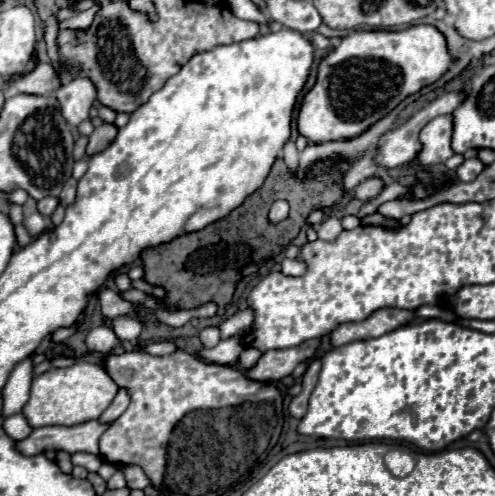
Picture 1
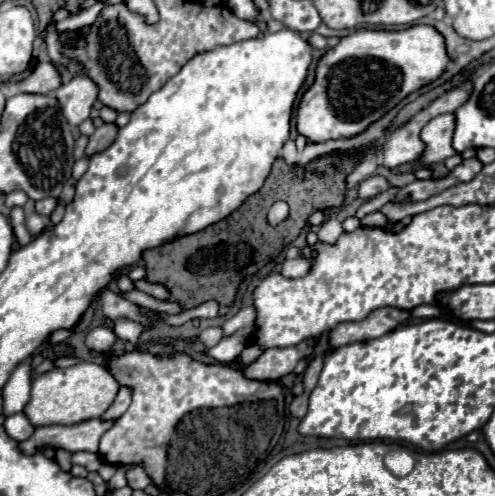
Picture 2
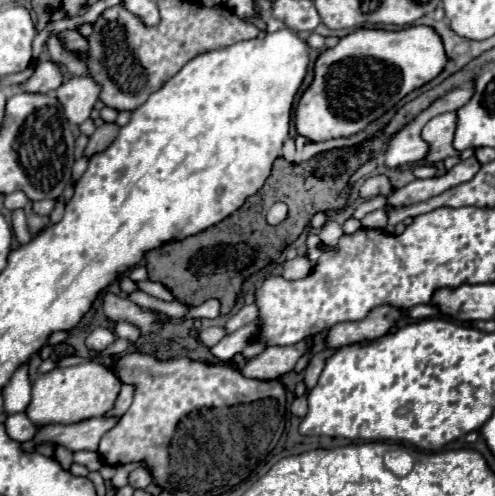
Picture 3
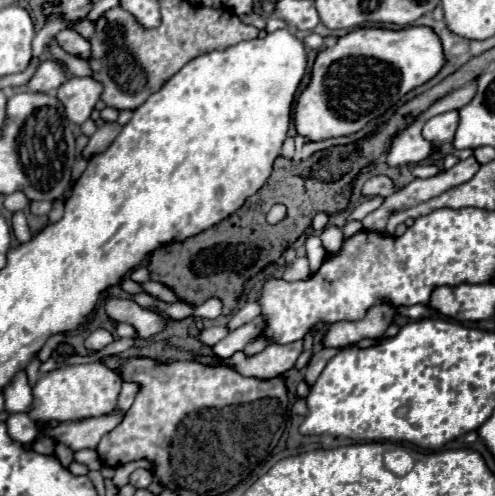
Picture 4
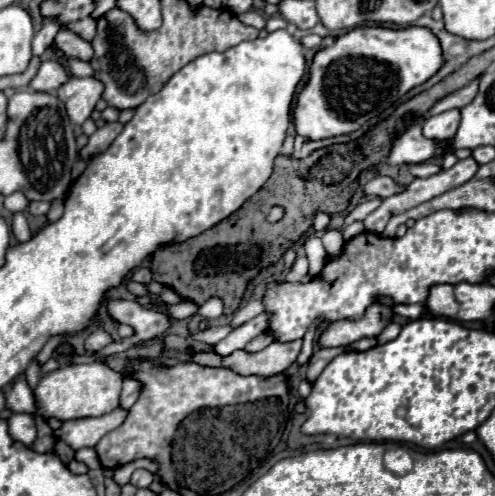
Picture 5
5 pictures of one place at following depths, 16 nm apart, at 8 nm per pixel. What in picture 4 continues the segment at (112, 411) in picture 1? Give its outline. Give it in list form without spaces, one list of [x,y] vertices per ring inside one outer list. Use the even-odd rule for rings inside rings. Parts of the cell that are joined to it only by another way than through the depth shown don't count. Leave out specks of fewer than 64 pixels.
[[[126,380],[124,386],[122,386],[122,392],[120,392],[120,400],[118,400],[118,410],[128,410],[134,400],[136,400],[136,394],[138,394],[138,384],[132,382],[132,380]]]

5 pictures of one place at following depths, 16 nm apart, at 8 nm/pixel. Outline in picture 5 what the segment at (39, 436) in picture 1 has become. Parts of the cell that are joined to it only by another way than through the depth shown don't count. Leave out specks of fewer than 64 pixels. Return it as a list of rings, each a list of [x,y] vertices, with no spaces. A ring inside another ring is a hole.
[[[116,408],[110,414],[98,416],[98,418],[78,418],[68,420],[62,424],[62,428],[56,432],[56,436],[64,442],[68,442],[74,450],[80,450],[84,446],[94,446],[104,434],[112,432],[120,424],[124,424],[124,416],[128,416],[128,410]]]

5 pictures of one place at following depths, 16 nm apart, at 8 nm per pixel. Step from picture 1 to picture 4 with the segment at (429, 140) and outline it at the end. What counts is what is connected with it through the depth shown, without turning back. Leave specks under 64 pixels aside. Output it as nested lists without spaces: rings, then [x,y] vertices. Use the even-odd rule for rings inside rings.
[[[450,110],[444,114],[438,114],[434,118],[430,118],[424,128],[422,128],[422,136],[426,140],[432,140],[434,146],[440,148],[438,154],[434,154],[432,158],[444,158],[447,155],[454,155],[459,160],[465,160],[473,155],[472,149],[456,150],[452,148],[452,136],[456,134],[458,128],[458,110]]]

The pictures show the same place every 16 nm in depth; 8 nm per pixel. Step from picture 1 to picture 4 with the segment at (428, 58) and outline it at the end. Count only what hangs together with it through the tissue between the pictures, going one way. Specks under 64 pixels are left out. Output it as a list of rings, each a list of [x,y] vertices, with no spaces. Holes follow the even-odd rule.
[[[408,26],[400,30],[388,28],[356,28],[336,40],[334,46],[316,54],[312,64],[312,76],[302,90],[294,108],[296,132],[308,140],[326,140],[336,136],[348,136],[364,128],[370,120],[382,116],[412,88],[428,82],[444,66],[444,52],[438,36],[424,26]]]

